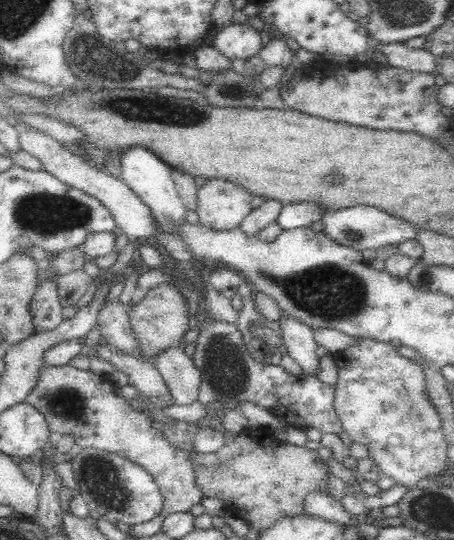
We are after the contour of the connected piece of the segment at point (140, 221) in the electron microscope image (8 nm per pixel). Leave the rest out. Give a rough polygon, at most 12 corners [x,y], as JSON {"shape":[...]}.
{"shape":[[36,128],[19,144],[62,183],[100,200],[129,241],[154,237],[150,209],[120,177]]}

